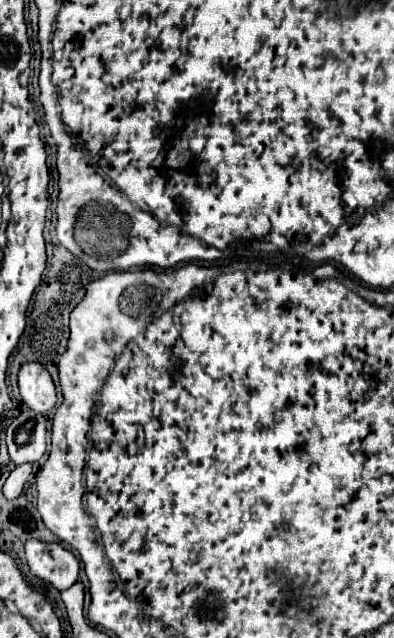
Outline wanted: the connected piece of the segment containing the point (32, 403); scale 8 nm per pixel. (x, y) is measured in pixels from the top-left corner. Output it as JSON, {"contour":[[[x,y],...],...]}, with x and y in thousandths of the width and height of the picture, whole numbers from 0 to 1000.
{"contour":[[[96,567],[56,571],[46,583],[46,602],[61,633],[76,643],[96,649],[117,649],[142,636],[142,608],[122,580],[107,571]]]}

